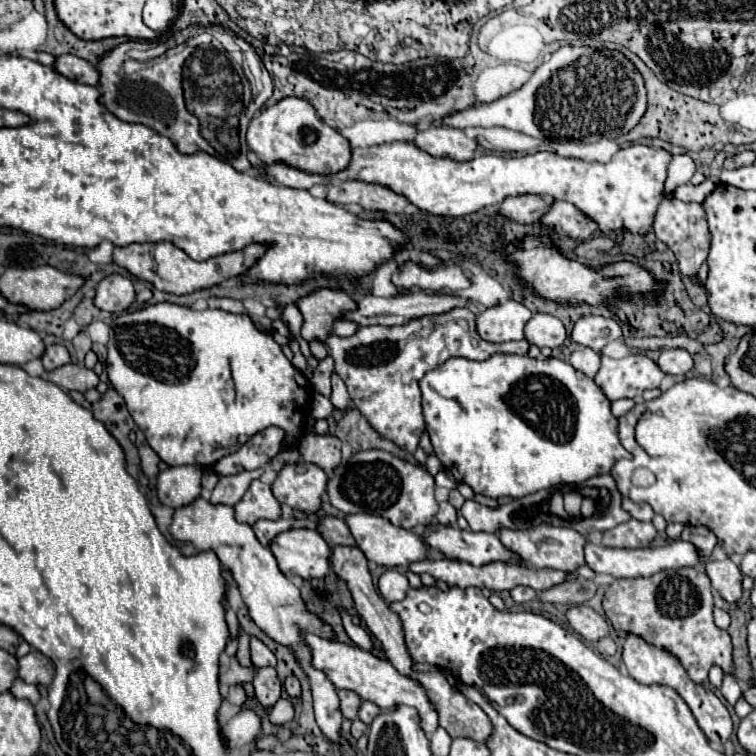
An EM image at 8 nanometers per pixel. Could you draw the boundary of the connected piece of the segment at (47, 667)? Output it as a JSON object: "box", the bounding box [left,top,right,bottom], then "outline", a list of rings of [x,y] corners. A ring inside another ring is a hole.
{"box":[18,650,54,686],"outline":[[[32,650],[18,658],[18,676],[28,684],[48,686],[54,678],[54,664],[38,650]]]}

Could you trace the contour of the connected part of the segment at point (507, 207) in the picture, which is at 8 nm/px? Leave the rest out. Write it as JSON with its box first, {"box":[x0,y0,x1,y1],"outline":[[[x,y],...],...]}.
{"box":[498,196,550,224],"outline":[[[516,196],[516,198],[506,198],[498,214],[504,220],[518,222],[518,224],[534,224],[546,210],[548,210],[550,200],[544,200],[540,196]]]}

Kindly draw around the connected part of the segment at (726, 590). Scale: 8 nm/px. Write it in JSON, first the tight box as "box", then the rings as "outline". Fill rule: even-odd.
{"box":[706,558,742,602],"outline":[[[726,558],[726,560],[708,560],[706,562],[706,574],[712,582],[712,588],[726,602],[740,600],[740,596],[742,596],[742,572],[730,558]]]}

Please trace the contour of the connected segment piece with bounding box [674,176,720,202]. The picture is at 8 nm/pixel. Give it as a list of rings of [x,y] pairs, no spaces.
[[[708,176],[708,178],[704,180],[704,184],[700,184],[700,186],[692,186],[692,184],[688,184],[688,186],[678,186],[678,188],[674,190],[674,198],[676,198],[676,200],[682,200],[682,202],[704,202],[704,200],[708,198],[708,194],[710,194],[718,184],[720,184],[718,178]]]

